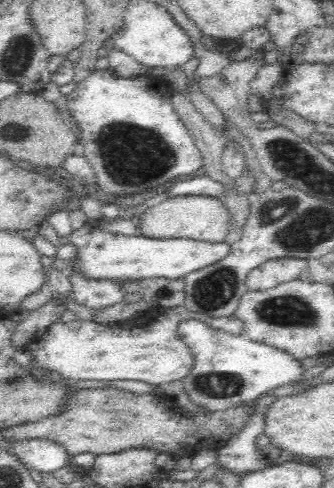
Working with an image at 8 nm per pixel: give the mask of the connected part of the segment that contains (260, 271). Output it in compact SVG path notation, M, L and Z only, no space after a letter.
M279 258L264 262L248 272L246 287L249 291L267 290L301 276L304 269L307 269L307 259Z

